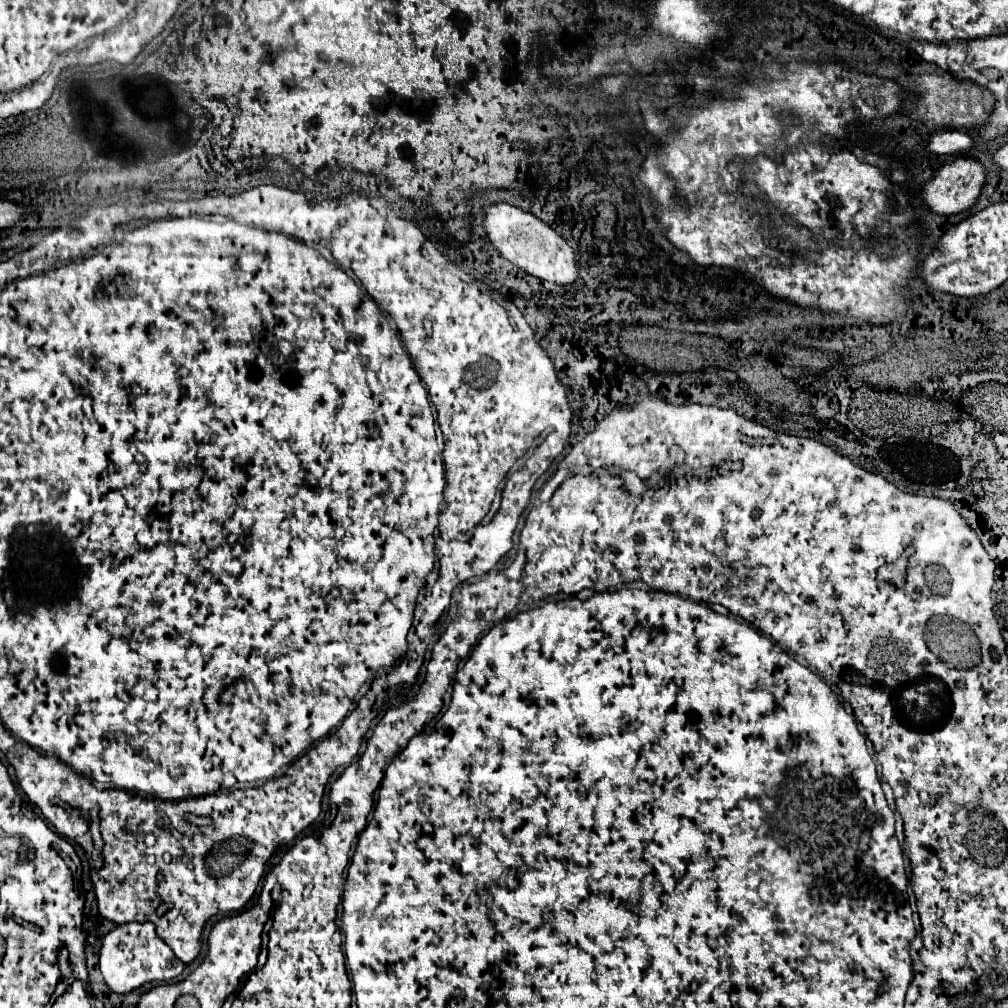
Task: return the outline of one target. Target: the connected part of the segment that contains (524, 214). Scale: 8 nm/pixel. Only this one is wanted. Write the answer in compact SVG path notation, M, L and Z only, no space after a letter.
M494 203L484 207L482 227L490 239L490 243L500 251L504 259L514 263L524 273L550 281L556 285L574 285L580 275L580 263L576 251L566 243L562 235L558 235L548 223L534 217L530 211L514 207L510 203Z

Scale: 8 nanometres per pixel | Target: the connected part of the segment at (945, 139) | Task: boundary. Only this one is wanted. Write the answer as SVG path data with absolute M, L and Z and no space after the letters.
M940 131L940 133L934 133L926 145L926 149L930 153L936 153L936 155L952 155L952 153L964 153L968 149L972 149L974 143L972 139L966 135L966 133L960 133L960 131Z

